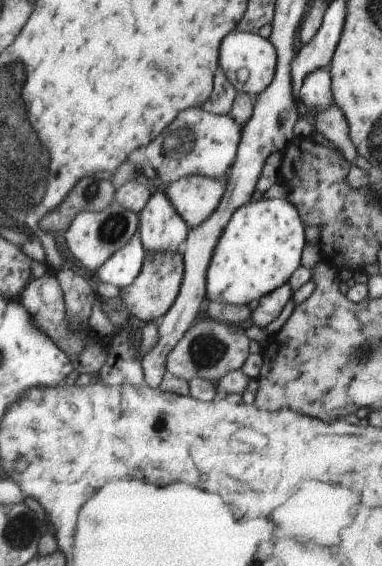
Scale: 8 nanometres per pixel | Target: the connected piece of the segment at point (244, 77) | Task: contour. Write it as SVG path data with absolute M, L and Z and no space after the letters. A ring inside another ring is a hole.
M234 29L222 39L219 46L219 66L237 92L246 93L251 98L256 98L268 88L275 75L276 65L277 52L275 46L269 39L263 38L258 33L243 33Z

